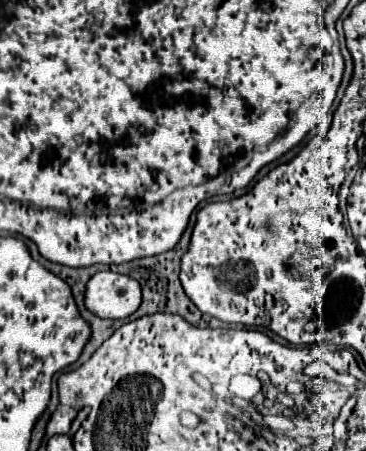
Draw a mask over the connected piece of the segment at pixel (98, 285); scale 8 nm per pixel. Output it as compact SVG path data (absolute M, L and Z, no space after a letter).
M97 272L87 282L85 306L99 318L123 320L141 306L141 286L123 274Z

